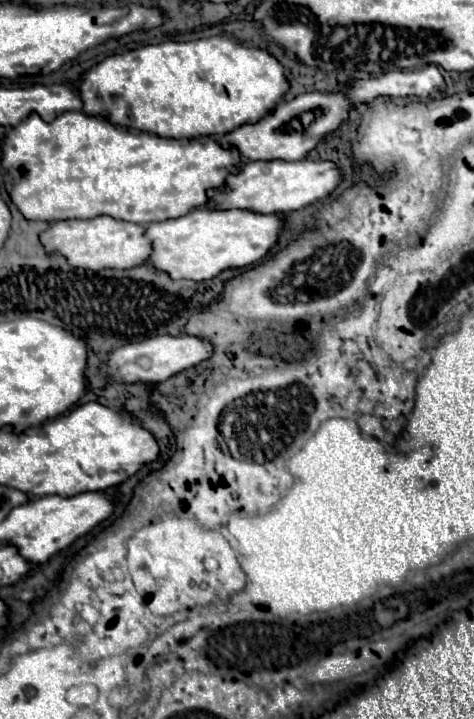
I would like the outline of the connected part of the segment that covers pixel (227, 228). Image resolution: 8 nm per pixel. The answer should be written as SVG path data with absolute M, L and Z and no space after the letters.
M192 208L180 218L146 224L144 234L152 244L148 264L166 272L172 280L208 280L226 268L244 268L262 260L278 240L280 222L278 214Z

